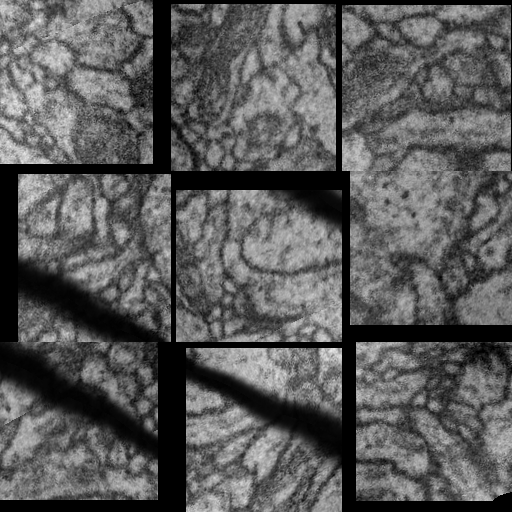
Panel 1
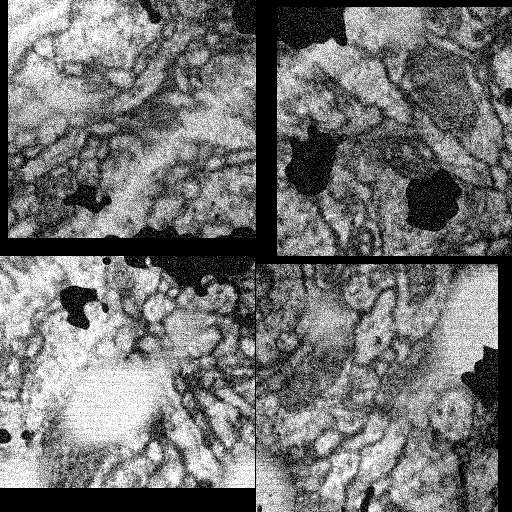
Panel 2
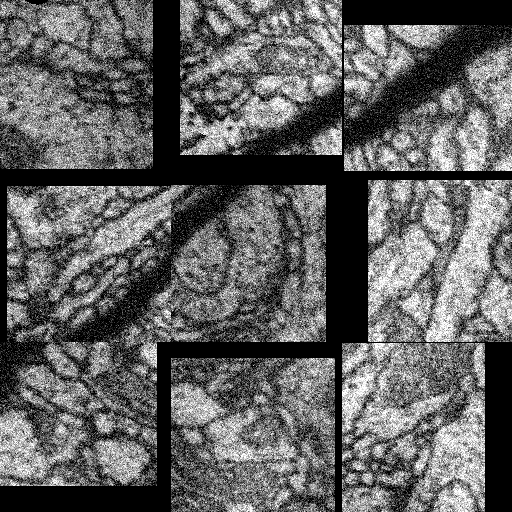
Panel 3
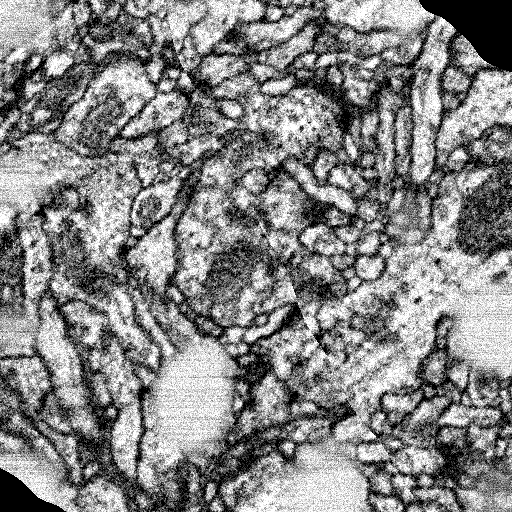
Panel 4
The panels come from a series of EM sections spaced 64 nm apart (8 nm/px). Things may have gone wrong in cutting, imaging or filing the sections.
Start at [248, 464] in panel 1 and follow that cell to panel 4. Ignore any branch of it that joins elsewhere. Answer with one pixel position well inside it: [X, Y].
[260, 34]

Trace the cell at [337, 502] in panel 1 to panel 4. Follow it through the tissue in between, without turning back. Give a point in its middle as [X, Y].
[165, 109]

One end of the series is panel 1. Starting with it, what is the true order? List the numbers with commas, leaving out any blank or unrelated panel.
1, 3, 2, 4

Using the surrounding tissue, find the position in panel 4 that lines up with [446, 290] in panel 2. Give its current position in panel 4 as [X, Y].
[81, 100]

